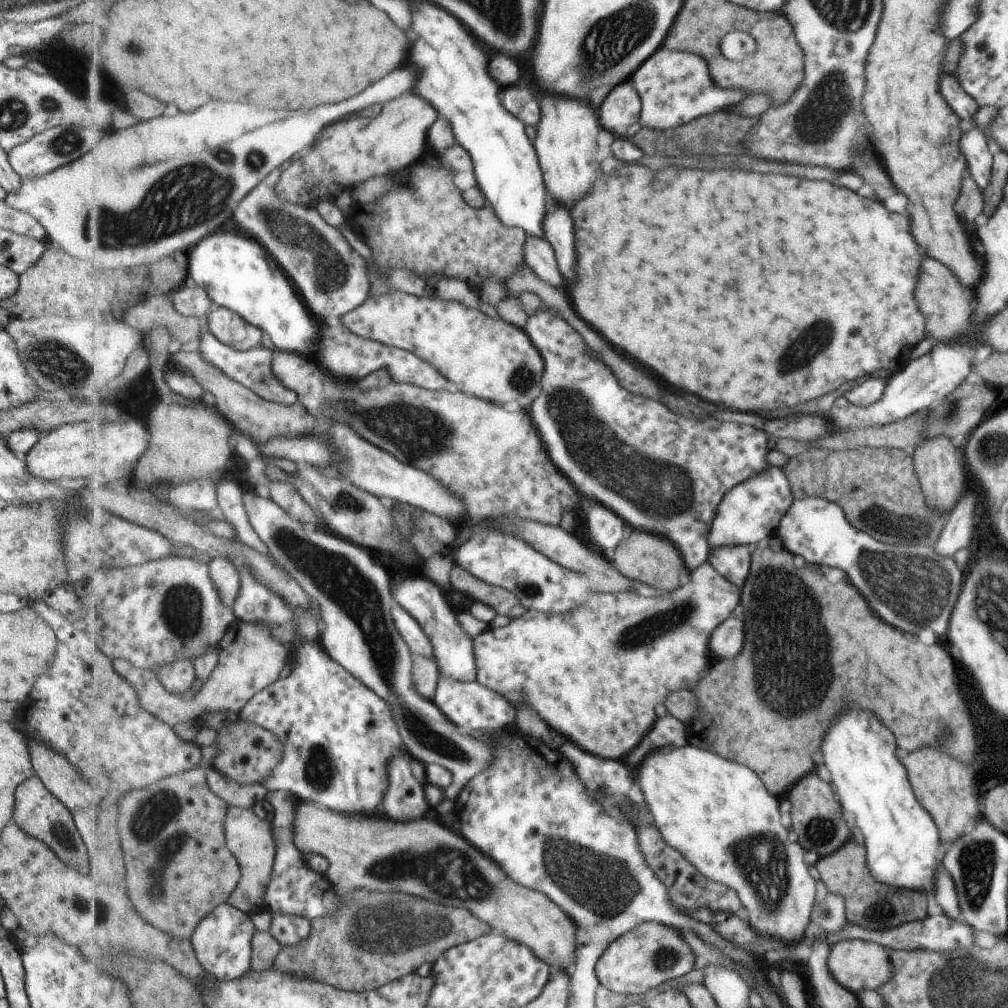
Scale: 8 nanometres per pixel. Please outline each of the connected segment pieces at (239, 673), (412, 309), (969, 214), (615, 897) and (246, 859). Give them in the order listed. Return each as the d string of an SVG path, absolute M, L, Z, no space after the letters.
M238 621L230 632L221 640L218 662L211 672L207 682L201 687L183 694L173 694L160 681L155 671L139 668L131 661L114 659L115 669L126 678L140 695L140 705L149 713L154 714L160 721L176 728L178 732L188 726L202 710L217 712L230 710L241 715L245 705L264 688L279 679L281 670L291 660L291 646L273 638L271 630L261 622Z
M391 292L369 298L365 304L344 314L341 322L363 338L369 336L389 346L421 354L425 362L433 362L433 366L464 393L499 404L519 402L523 408L541 396L545 360L525 329L517 328L500 316L487 316L463 302Z
M964 170L964 180L961 185L960 197L956 198L955 211L961 215L970 228L981 219L982 205L984 204L982 193L975 181L970 177L970 172Z
M505 729L501 730L504 732L503 735L498 735L497 730L465 730L465 734L471 734L471 737L478 741L484 742L490 749L494 751L496 755L496 763L487 767L483 772L480 772L475 778L472 778L463 789L463 794L459 796L459 802L457 802L457 816L459 816L459 830L465 838L469 838L469 842L473 846L477 846L477 849L484 852L486 855L491 857L499 866L507 871L507 874L515 880L515 882L525 885L527 888L535 888L535 890L541 890L545 894L549 894L549 898L553 898L553 902L557 902L559 906L565 910L572 917L576 923L576 964L572 966L570 970L570 996L577 998L577 1000L589 1000L591 996L595 996L595 990L599 986L600 980L596 975L596 964L600 961L601 956L605 950L609 948L612 942L615 942L617 938L629 931L632 931L636 926L643 925L646 922L657 922L662 925L667 925L678 930L685 930L695 926L695 922L677 910L674 902L668 891L668 886L659 875L656 873L654 868L648 864L645 852L640 847L640 841L637 837L635 828L625 820L621 818L621 824L619 824L619 818L609 810L605 808L605 804L595 798L593 794L589 794L587 786L581 782L581 778L577 776L573 764L559 752L559 750L553 750L549 748L545 742L537 738L528 739L520 733L518 729Z
M239 807L233 808L231 814L233 816L239 814L239 818L235 822L233 822L233 818L226 820L226 841L240 864L242 875L240 884L237 885L227 903L231 903L251 916L257 911L261 912L266 909L264 894L268 889L271 874L273 874L273 862L275 862L277 846L273 842L271 822L263 822L253 810L239 810Z

